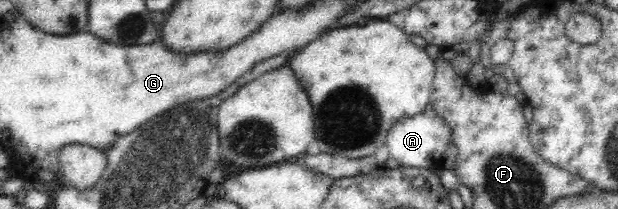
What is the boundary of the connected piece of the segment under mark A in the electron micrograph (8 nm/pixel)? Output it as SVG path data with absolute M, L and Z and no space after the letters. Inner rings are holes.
M427 105L423 113L417 113L413 117L406 117L394 123L388 131L386 145L390 157L394 157L399 166L436 168L441 166L443 152L452 141L451 128L447 122L430 105Z

